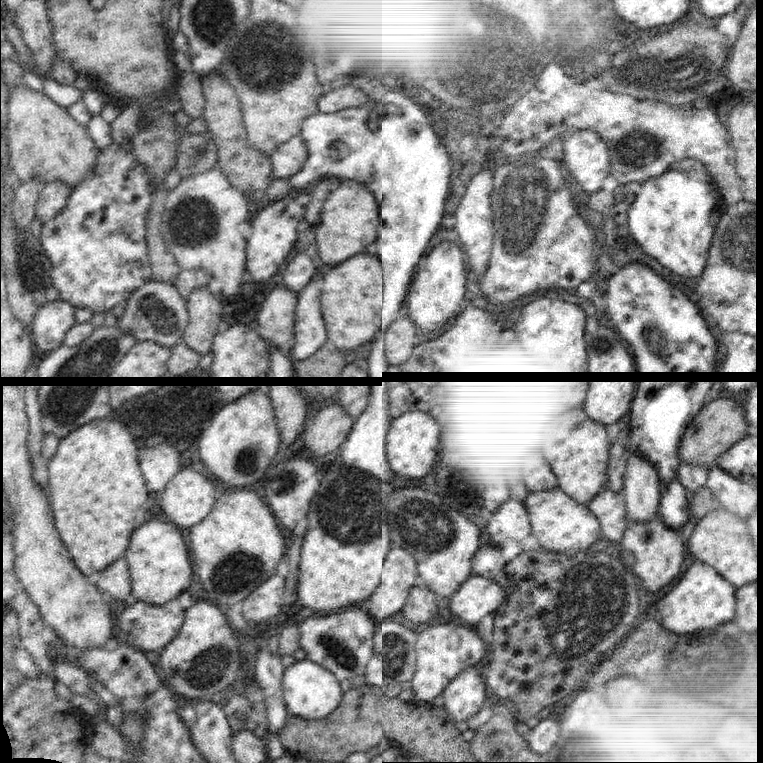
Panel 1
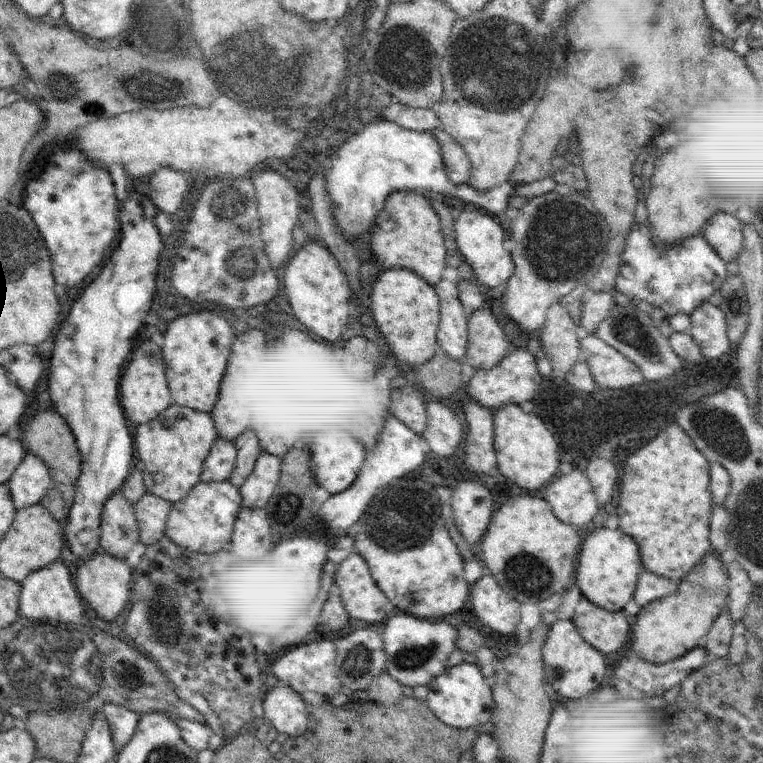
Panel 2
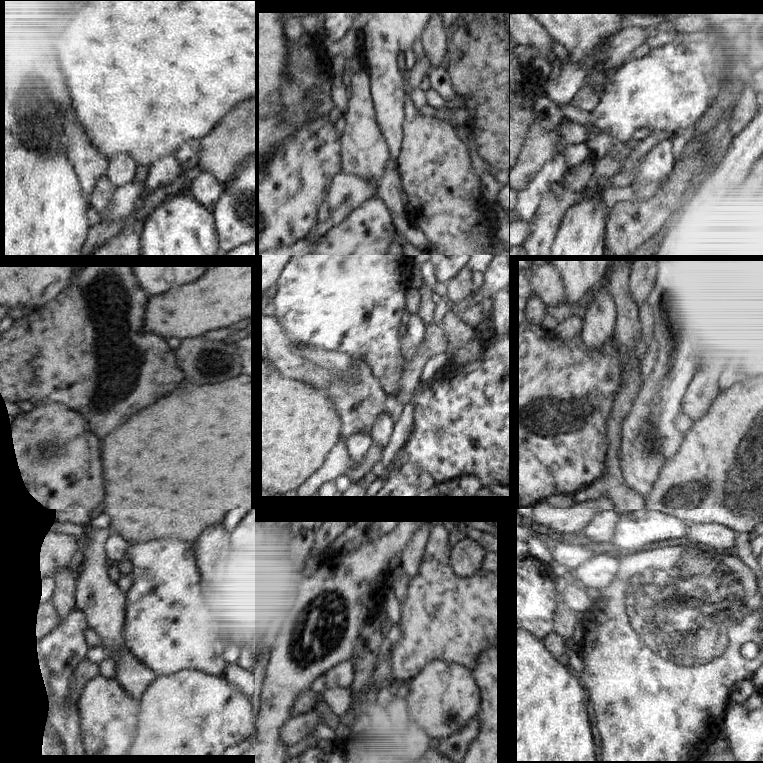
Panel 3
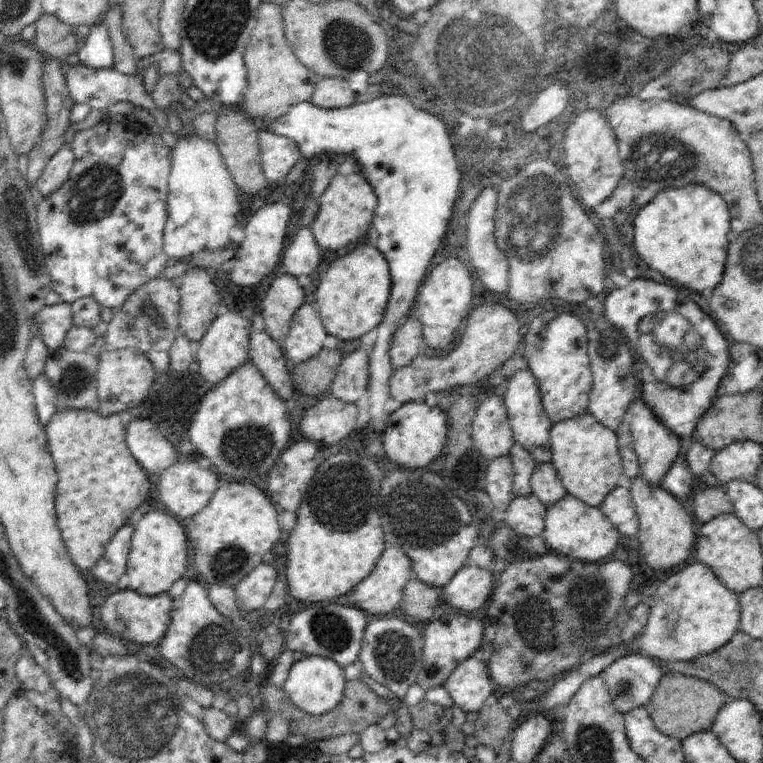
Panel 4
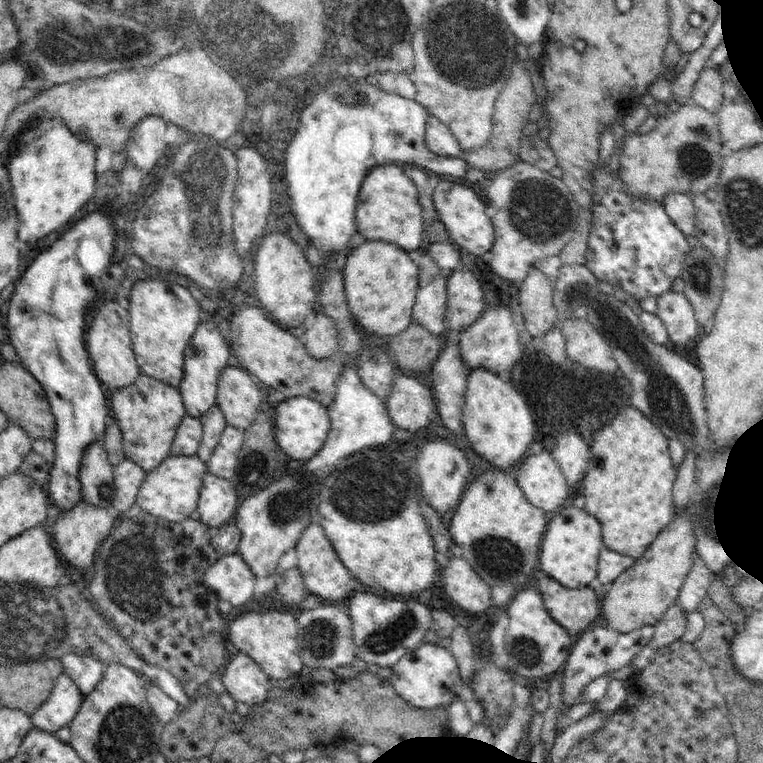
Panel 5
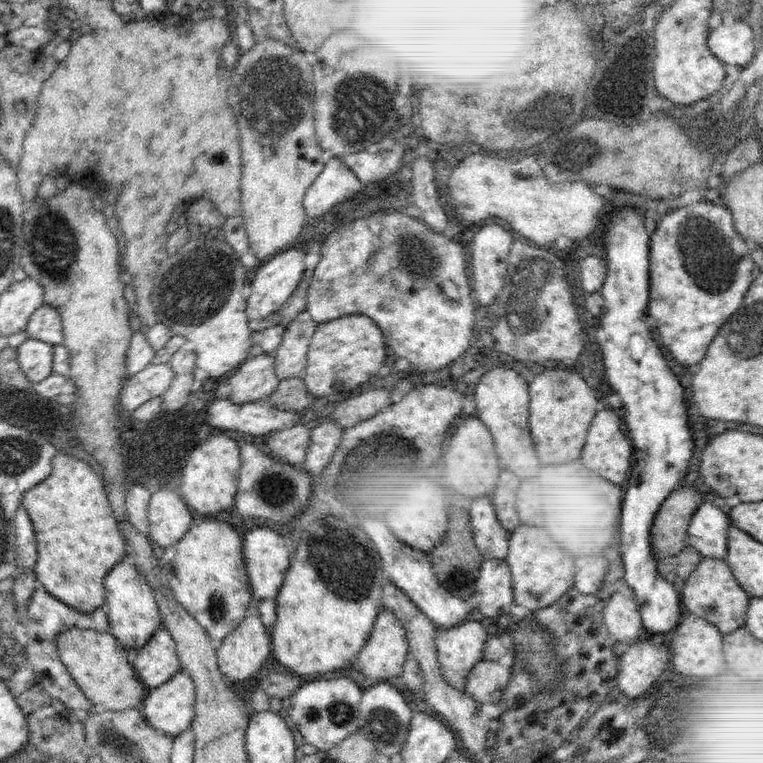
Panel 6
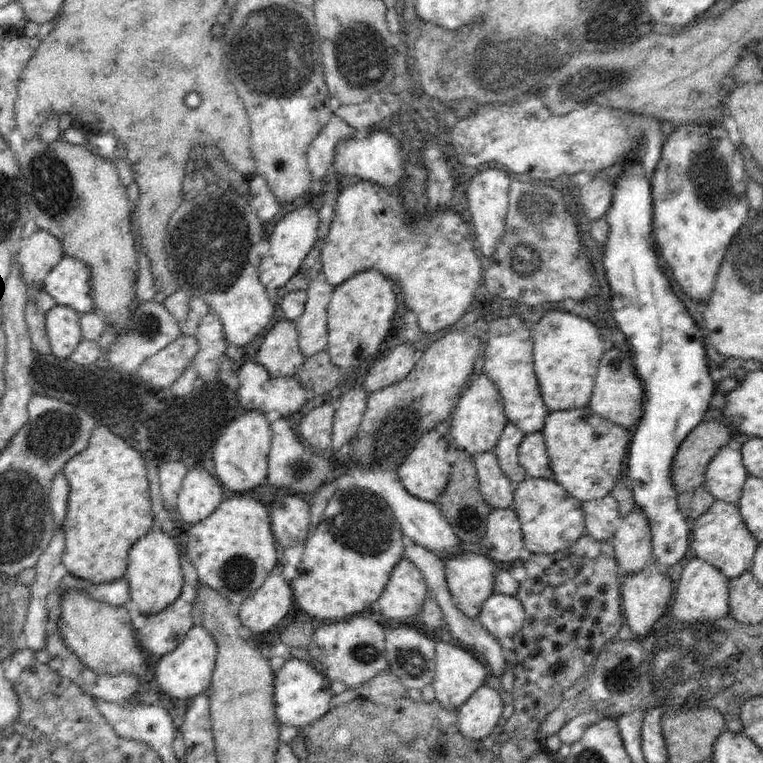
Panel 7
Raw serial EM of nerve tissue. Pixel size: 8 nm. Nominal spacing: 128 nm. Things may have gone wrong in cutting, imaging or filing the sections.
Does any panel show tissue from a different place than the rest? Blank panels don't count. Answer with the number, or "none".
3

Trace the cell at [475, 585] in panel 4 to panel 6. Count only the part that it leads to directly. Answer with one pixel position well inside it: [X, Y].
[488, 681]

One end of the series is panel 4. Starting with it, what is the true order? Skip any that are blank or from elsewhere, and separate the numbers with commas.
4, 1, 5, 2, 7, 6

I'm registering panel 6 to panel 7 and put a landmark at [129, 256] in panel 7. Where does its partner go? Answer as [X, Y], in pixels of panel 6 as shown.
[114, 297]

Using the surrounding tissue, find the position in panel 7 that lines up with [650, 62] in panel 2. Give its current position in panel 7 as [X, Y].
[120, 54]

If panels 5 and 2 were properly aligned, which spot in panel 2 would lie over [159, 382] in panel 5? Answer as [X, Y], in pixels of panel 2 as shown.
[192, 413]

